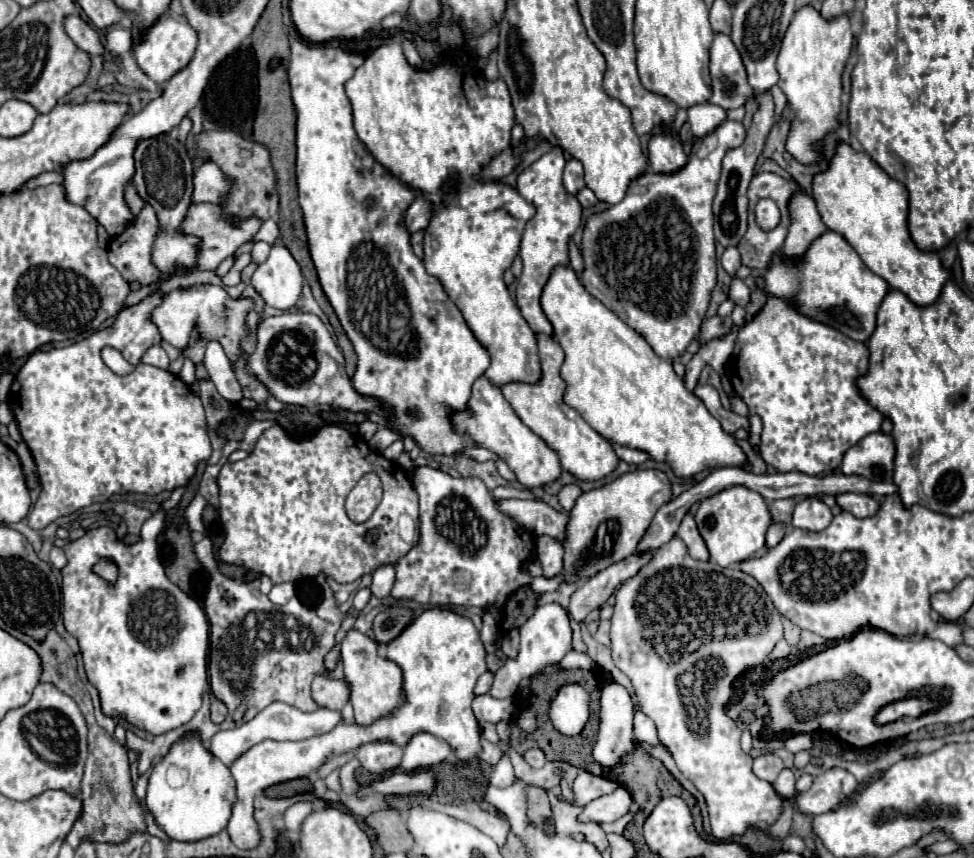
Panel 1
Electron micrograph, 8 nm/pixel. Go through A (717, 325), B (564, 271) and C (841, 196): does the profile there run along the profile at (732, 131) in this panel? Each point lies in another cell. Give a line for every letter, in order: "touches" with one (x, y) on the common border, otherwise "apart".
A: touches (699, 327)
B: touches (624, 321)
C: apart

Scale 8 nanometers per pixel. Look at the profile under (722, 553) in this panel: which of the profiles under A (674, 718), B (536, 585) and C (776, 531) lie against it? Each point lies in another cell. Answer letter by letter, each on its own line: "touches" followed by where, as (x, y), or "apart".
A: touches (721, 565)
B: apart
C: touches (765, 536)

